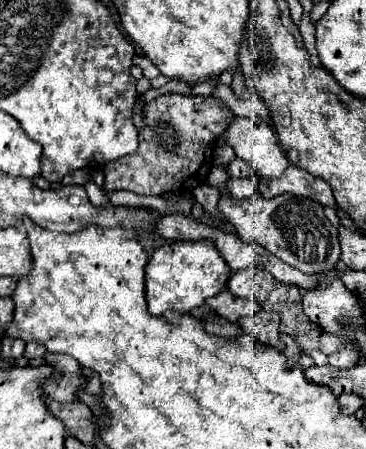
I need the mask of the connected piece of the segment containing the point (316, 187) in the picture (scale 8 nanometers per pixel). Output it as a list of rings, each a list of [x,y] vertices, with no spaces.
[[[294,164],[288,166],[288,172],[284,172],[284,176],[262,180],[258,184],[258,192],[264,198],[274,198],[280,194],[294,194],[294,196],[316,198],[316,202],[322,206],[334,206],[334,196],[328,184],[322,178],[314,178],[312,174],[304,172],[300,166],[294,166]]]

